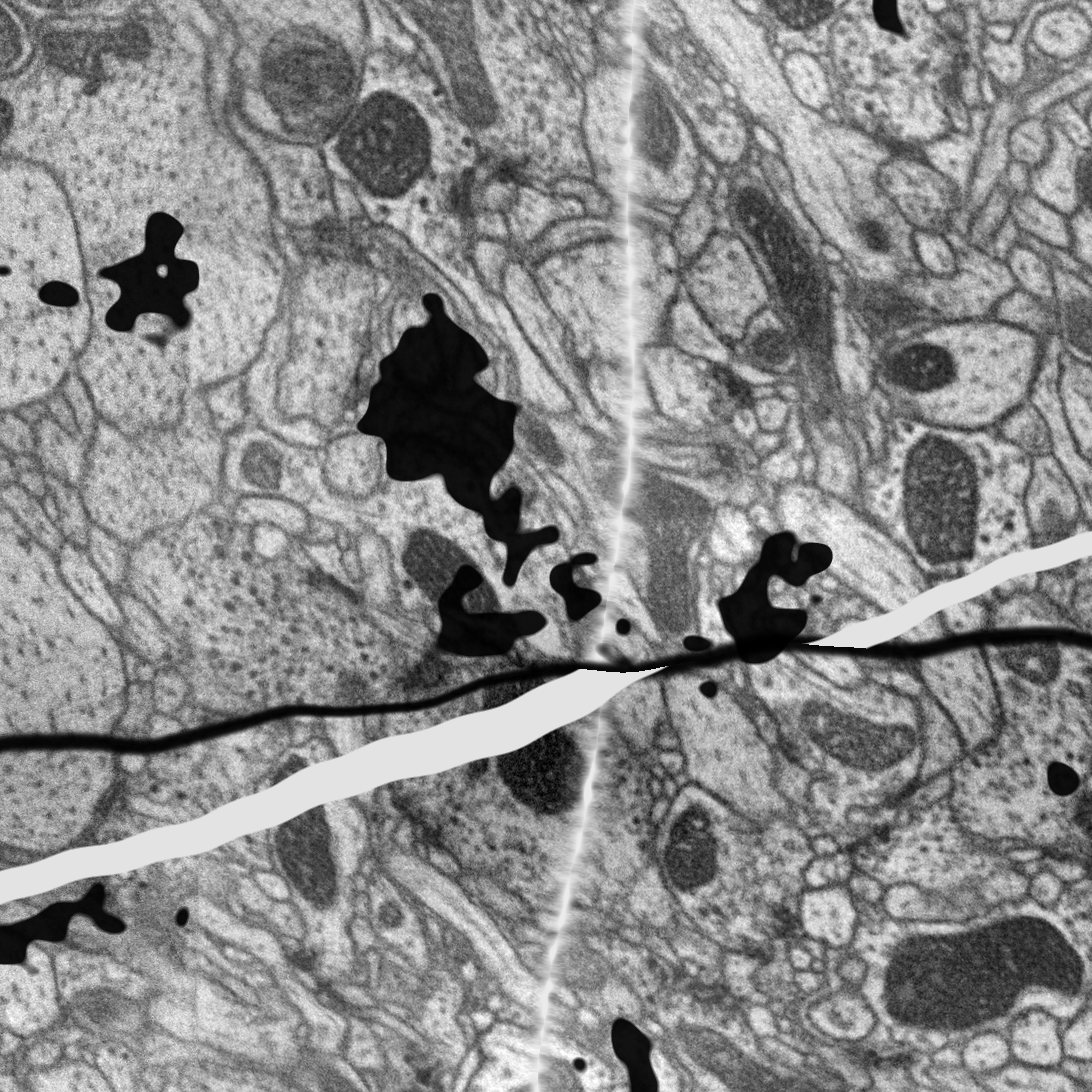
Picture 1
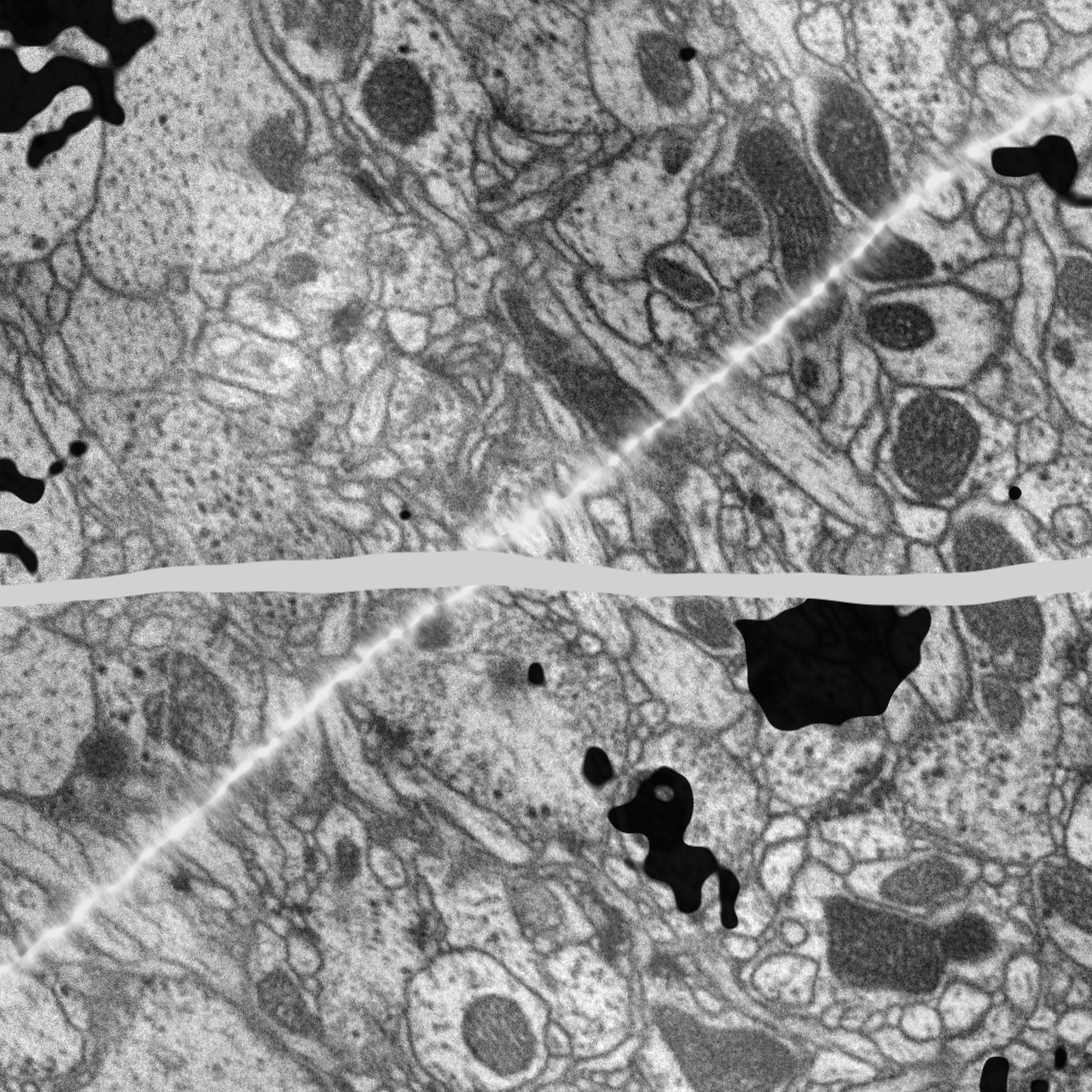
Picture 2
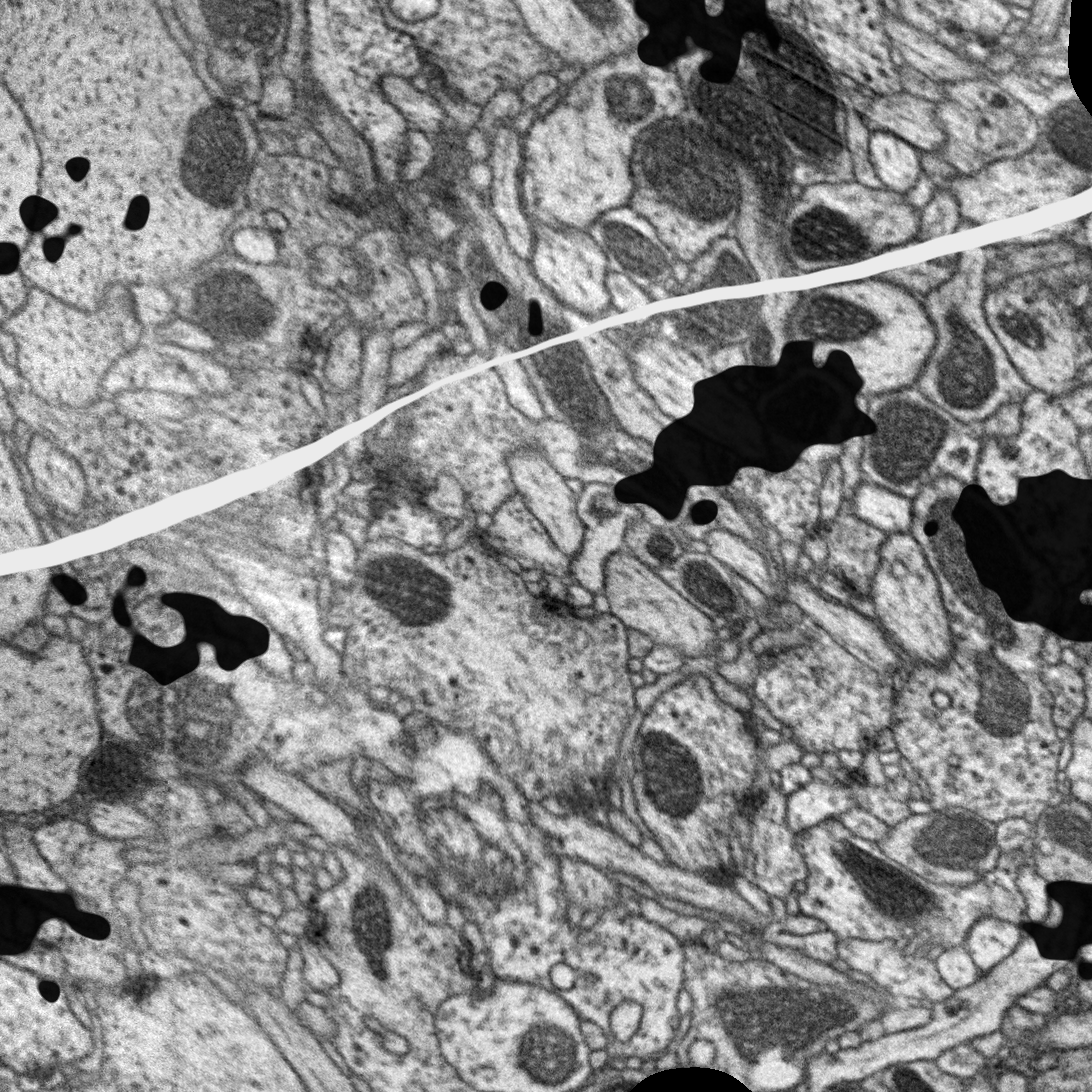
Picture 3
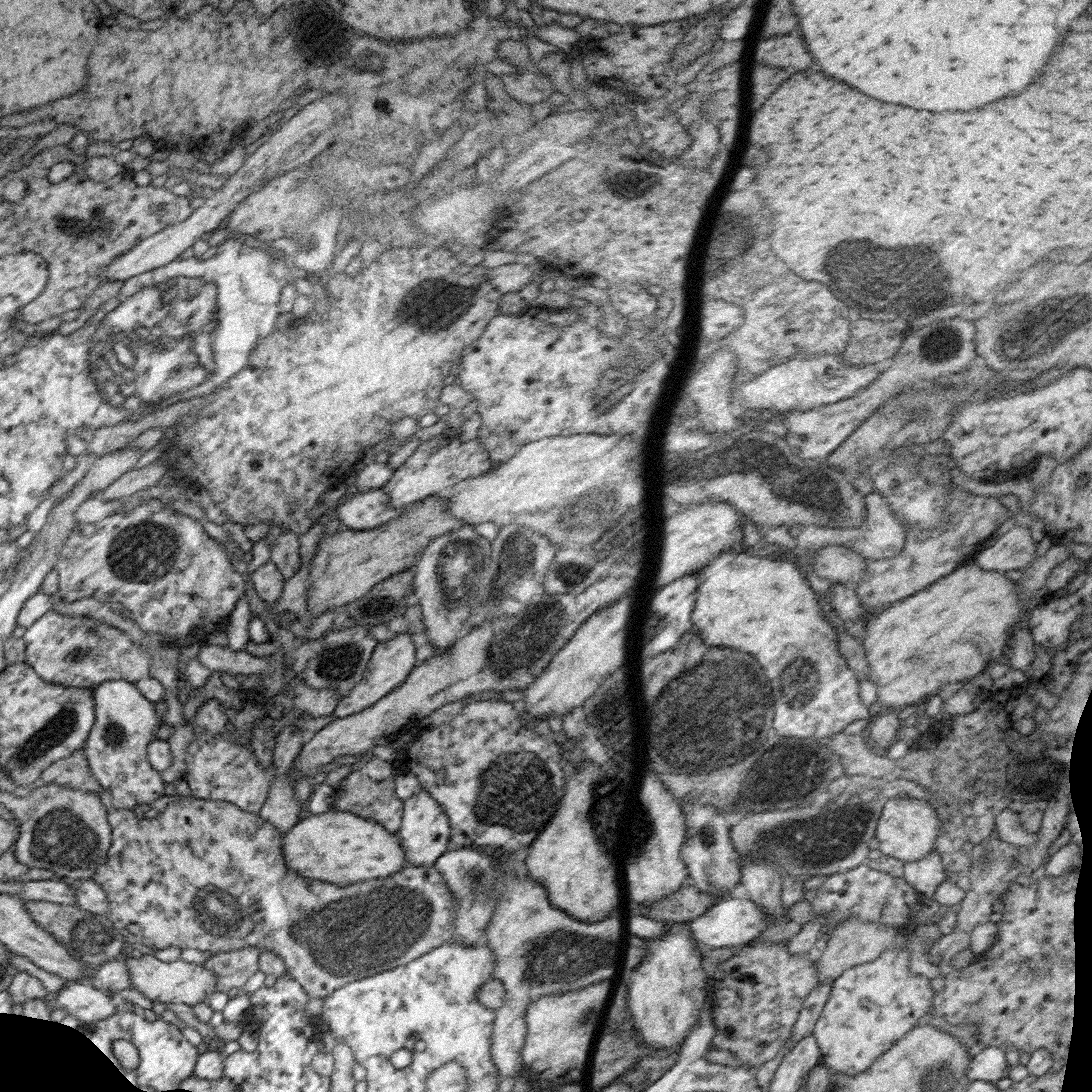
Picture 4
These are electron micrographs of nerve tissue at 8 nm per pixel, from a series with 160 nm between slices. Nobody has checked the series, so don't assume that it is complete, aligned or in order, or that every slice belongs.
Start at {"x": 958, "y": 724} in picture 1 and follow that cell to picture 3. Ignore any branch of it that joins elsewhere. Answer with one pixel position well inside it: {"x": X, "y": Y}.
{"x": 905, "y": 601}

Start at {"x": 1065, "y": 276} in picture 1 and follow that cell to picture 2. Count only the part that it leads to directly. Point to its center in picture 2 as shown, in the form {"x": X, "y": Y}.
{"x": 1084, "y": 286}

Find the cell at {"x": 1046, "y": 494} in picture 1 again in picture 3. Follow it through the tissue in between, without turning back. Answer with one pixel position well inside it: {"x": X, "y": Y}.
{"x": 1007, "y": 422}

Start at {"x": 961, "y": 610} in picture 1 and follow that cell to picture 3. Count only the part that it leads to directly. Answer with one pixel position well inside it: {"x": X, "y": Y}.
{"x": 888, "y": 513}

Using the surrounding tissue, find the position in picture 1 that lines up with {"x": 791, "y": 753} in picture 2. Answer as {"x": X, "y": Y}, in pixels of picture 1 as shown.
{"x": 820, "y": 782}

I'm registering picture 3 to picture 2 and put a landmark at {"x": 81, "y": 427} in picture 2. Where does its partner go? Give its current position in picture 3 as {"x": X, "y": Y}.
{"x": 52, "y": 459}

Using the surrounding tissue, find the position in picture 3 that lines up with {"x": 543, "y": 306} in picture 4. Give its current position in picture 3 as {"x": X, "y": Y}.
{"x": 361, "y": 491}

